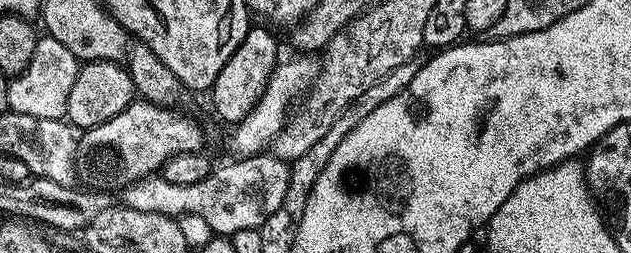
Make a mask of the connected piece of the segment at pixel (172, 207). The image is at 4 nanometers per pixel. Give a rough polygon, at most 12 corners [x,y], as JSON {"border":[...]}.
{"border":[[263,151],[200,183],[146,177],[125,208],[200,215],[215,235],[261,229],[290,165]]}

